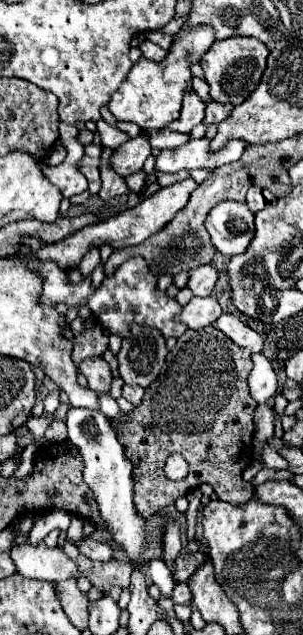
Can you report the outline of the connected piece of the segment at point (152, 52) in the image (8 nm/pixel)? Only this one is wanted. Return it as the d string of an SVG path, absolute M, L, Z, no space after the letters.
M143 41L143 43L139 45L139 49L143 51L143 57L153 59L153 61L161 61L161 59L167 55L165 49L161 49L159 45L155 45L155 43L151 43L151 41Z

